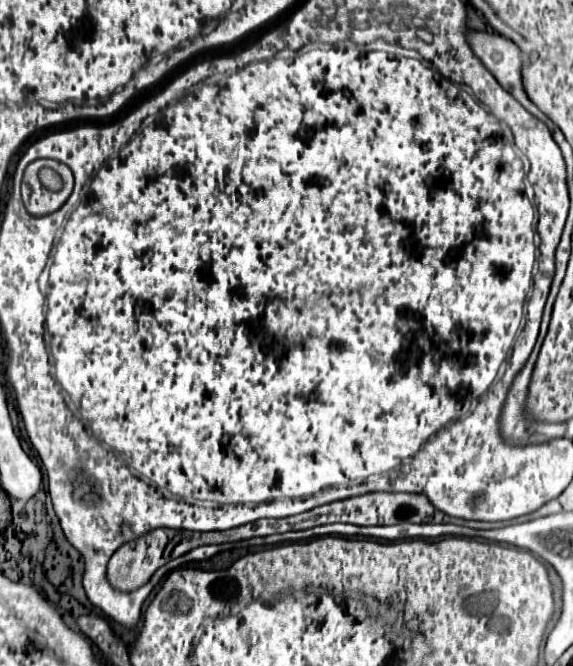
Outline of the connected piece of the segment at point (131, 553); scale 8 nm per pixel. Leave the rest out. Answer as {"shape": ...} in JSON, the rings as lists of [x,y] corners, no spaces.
{"shape":[[[143,537],[121,545],[109,561],[109,581],[121,591],[133,591],[143,585],[143,579],[153,573],[143,565]]]}

